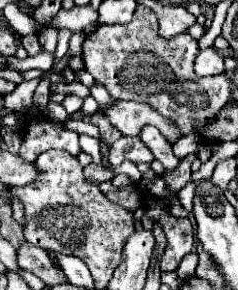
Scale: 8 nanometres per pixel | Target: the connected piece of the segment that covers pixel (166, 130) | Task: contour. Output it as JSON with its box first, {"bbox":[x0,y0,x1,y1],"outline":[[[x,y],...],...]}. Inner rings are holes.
{"bbox":[97,100,177,142],"outline":[[[115,100],[107,108],[99,106],[97,112],[103,114],[125,136],[139,136],[141,128],[151,124],[157,126],[169,138],[169,142],[177,142],[177,130],[173,130],[173,126],[169,126],[169,122],[165,122],[165,118],[161,118],[161,114],[157,114],[151,106]]]}

